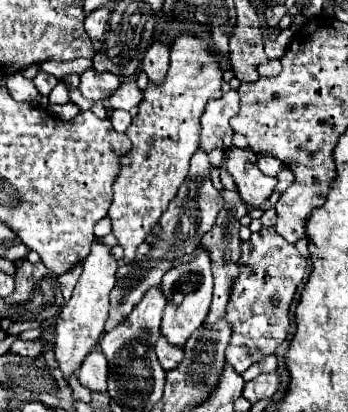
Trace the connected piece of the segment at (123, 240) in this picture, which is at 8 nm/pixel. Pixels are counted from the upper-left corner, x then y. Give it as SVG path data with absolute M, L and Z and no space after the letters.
M181 35L175 39L171 47L171 63L165 81L157 85L147 85L143 93L143 101L139 103L139 113L133 117L133 123L125 131L131 139L133 147L129 155L121 157L121 169L113 183L113 201L109 207L107 217L113 223L113 235L117 237L117 243L125 249L125 263L133 263L137 247L151 235L153 227L159 223L161 215L167 211L169 201L177 195L179 185L183 183L185 175L189 173L189 159L199 147L199 135L201 135L201 115L209 103L209 99L221 97L221 83L223 83L223 69L219 65L219 57L211 55L209 47L191 35Z

